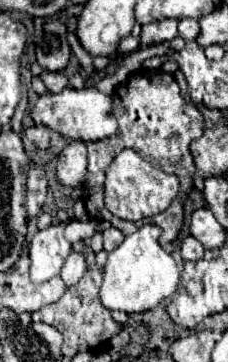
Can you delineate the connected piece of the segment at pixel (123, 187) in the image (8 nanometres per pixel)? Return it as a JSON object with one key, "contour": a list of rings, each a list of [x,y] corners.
{"contour":[[[123,149],[107,169],[105,177],[105,207],[123,221],[141,221],[163,213],[177,197],[179,179],[141,159],[137,151]]]}

